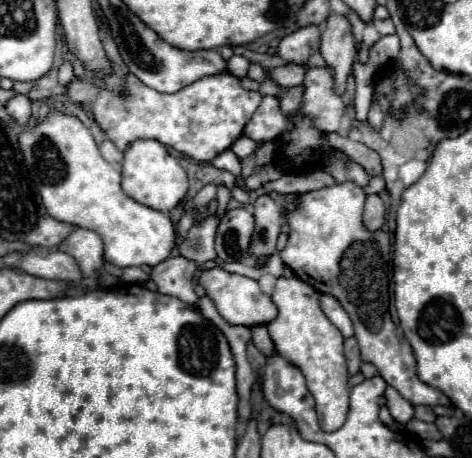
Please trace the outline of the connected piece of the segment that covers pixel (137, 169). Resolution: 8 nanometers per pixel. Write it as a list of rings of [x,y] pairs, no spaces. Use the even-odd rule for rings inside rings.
[[[139,139],[139,141],[133,141],[131,149],[125,151],[121,187],[137,203],[167,213],[185,197],[189,185],[187,185],[185,169],[167,151],[167,147],[163,143],[159,143],[155,139]]]

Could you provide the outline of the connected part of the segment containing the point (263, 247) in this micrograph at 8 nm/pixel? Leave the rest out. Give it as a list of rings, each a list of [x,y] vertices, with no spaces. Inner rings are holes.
[[[261,195],[253,203],[253,215],[255,215],[255,235],[251,241],[251,255],[255,259],[261,255],[269,257],[275,253],[277,237],[281,233],[283,209],[269,195]]]

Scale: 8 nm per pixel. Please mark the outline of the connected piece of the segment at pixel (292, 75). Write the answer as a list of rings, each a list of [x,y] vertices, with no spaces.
[[[283,65],[283,67],[275,67],[269,75],[271,75],[271,79],[279,85],[279,87],[283,87],[283,89],[289,89],[289,87],[295,87],[295,85],[299,85],[301,81],[303,81],[303,77],[305,77],[305,67],[303,65]]]

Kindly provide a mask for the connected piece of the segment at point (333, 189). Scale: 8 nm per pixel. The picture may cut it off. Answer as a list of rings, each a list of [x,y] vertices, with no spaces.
[[[351,181],[299,195],[299,207],[285,215],[285,221],[289,223],[289,235],[287,245],[279,255],[301,281],[309,281],[319,293],[337,297],[353,321],[361,359],[373,363],[381,377],[409,403],[429,407],[449,405],[445,393],[417,377],[413,349],[389,315],[389,281],[383,265],[387,265],[385,257],[391,255],[391,239],[385,231],[365,229],[365,197],[365,191]]]

